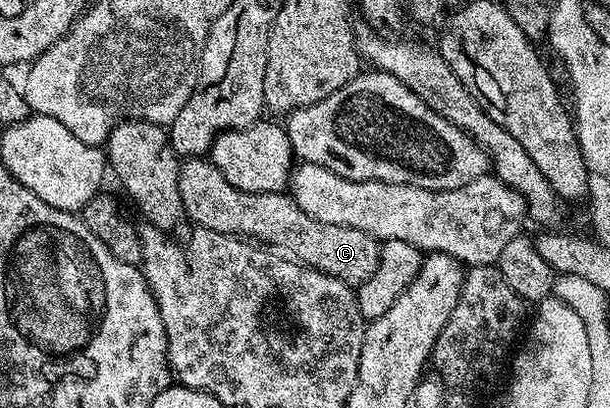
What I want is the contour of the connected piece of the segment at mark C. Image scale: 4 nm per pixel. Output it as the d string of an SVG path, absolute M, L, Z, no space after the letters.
M207 157L180 162L178 190L187 221L219 234L235 234L257 244L275 248L295 261L334 276L348 286L358 288L378 268L380 242L358 228L338 224L322 224L314 216L306 216L288 192L242 192L234 188Z

